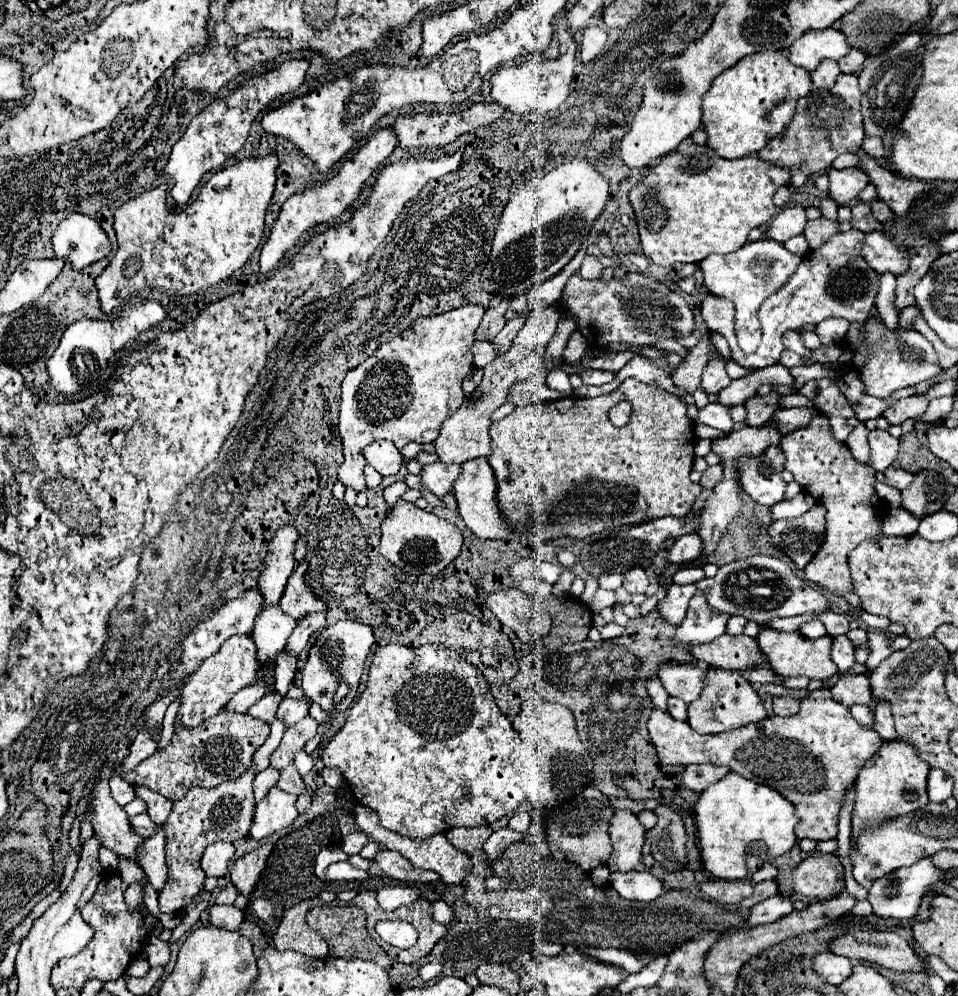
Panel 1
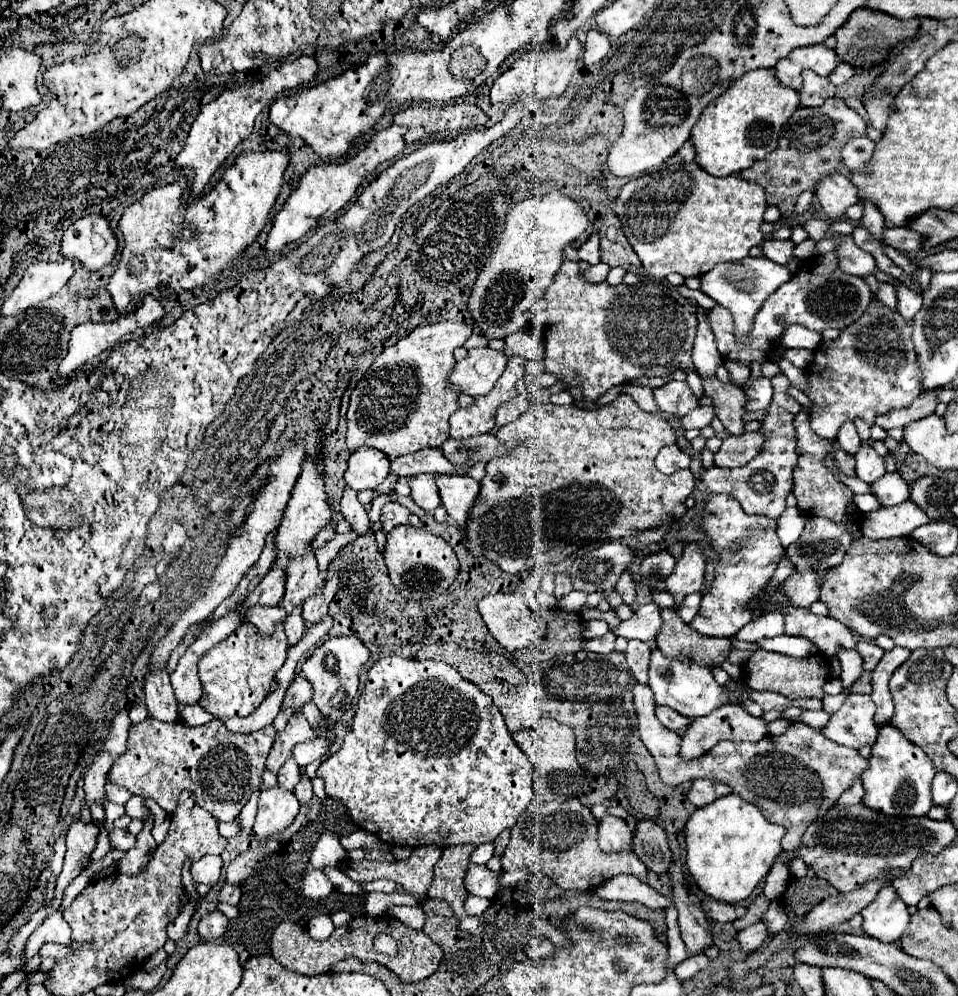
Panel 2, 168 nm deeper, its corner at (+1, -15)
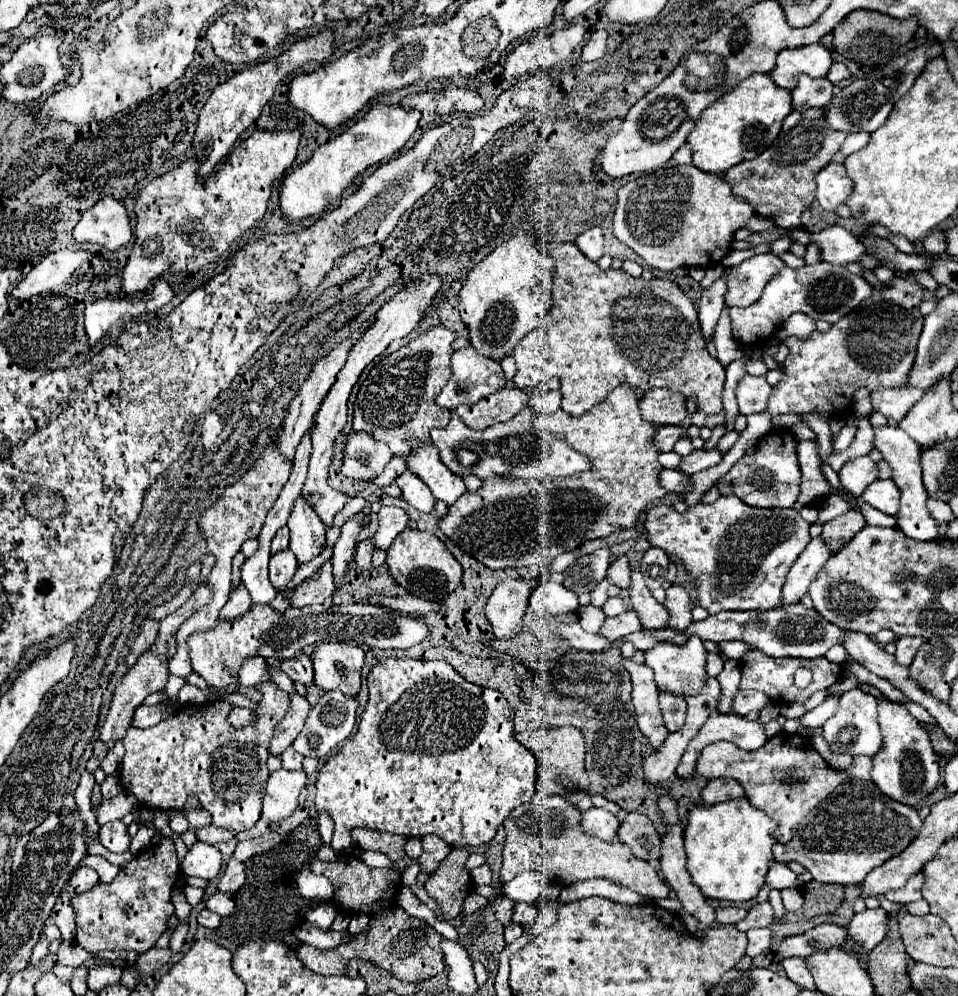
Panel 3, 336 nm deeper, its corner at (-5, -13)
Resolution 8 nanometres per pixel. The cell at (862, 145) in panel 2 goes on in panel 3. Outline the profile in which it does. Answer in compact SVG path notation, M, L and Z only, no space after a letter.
M850 133L850 135L846 137L844 145L842 145L842 153L844 153L844 155L852 155L852 153L864 149L868 141L870 141L870 135L868 135L868 133Z

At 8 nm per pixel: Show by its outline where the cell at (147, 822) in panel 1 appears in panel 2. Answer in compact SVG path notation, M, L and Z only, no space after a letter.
M112 829L108 839L110 839L110 845L114 849L122 849L122 851L132 849L136 843L136 837L132 833L128 833L128 829Z

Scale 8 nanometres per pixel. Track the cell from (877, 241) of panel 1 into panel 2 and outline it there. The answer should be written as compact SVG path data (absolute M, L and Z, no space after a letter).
M840 237L840 245L834 249L838 255L838 267L848 275L864 277L876 271L876 261L870 253L862 251L852 237Z

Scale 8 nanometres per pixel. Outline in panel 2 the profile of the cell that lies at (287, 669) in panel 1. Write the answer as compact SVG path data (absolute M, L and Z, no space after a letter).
M300 603L300 607L296 607L296 611L292 611L292 615L286 615L286 619L284 619L284 629L286 629L286 637L288 637L290 645L294 645L306 633L300 611L302 611L302 603Z

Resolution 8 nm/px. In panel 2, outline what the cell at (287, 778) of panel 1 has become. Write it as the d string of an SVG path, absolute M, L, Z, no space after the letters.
M290 757L278 771L278 785L286 791L294 791L294 787L298 785L300 781L300 767L298 763Z

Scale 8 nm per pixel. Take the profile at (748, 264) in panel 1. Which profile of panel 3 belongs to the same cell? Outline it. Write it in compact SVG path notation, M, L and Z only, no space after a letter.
M754 255L746 261L742 261L736 267L724 269L724 279L728 285L728 291L724 295L728 307L748 307L762 295L766 281L770 281L776 273L780 273L786 267L786 263L774 255Z

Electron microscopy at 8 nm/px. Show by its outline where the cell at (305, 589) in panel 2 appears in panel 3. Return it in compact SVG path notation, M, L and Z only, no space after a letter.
M300 497L294 503L294 509L288 519L290 529L290 551L298 557L298 565L304 565L320 555L324 547L324 535L326 525L318 521L318 515L310 505L306 505L306 499Z

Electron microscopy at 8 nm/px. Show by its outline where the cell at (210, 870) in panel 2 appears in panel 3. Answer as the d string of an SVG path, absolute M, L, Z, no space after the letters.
M198 841L186 855L182 863L182 873L188 877L200 879L214 879L220 875L222 869L222 853L208 843Z

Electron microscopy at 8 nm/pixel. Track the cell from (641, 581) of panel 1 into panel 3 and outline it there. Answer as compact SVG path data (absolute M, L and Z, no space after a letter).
M622 555L622 557L616 557L610 565L610 571L608 571L608 579L618 585L620 589L628 589L630 587L630 575L632 575L632 569L630 569L630 563L628 559Z

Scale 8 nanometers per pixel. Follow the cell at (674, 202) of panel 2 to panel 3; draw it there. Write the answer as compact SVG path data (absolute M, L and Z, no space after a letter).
M676 165L650 175L628 181L618 191L614 211L614 235L634 249L652 269L674 271L676 267L704 267L704 257L710 265L718 265L732 247L734 233L754 217L754 207L740 195L732 193L732 185L720 175L700 171L694 165Z

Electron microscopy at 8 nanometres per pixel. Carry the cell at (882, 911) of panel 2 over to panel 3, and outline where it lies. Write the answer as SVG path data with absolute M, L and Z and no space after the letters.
M882 907L866 909L854 915L854 919L848 925L848 933L850 937L858 937L858 941L866 945L866 953L870 953L888 933L888 923L890 923L890 913L886 909Z

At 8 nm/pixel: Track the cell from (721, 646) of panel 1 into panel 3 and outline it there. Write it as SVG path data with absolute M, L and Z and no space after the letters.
M638 571L632 573L632 583L628 591L630 591L630 601L634 611L638 613L638 617L642 617L644 629L668 629L670 613L662 603L658 603L652 597L650 589L644 585L642 573Z

